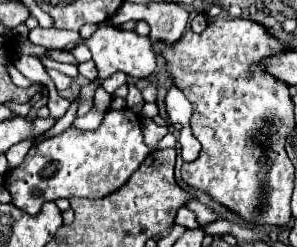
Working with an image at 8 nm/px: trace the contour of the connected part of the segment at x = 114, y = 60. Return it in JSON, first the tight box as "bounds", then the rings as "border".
{"bounds":[74,26,156,117],"border":[[[102,26],[90,38],[82,38],[78,32],[74,32],[74,42],[80,42],[80,44],[84,44],[84,46],[90,48],[92,60],[96,62],[96,68],[98,68],[98,78],[89,83],[88,86],[83,87],[80,91],[79,107],[77,110],[78,117],[84,116],[94,106],[93,98],[95,90],[100,86],[104,78],[112,76],[114,72],[124,72],[124,74],[134,76],[134,78],[146,78],[156,68],[156,56],[150,50],[150,44],[152,44],[150,36],[140,36],[134,30],[122,30],[118,26]]]}

